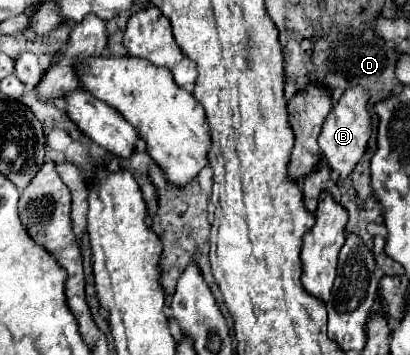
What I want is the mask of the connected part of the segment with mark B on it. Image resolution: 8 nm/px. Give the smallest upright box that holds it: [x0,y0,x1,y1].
[319,88,371,180]

